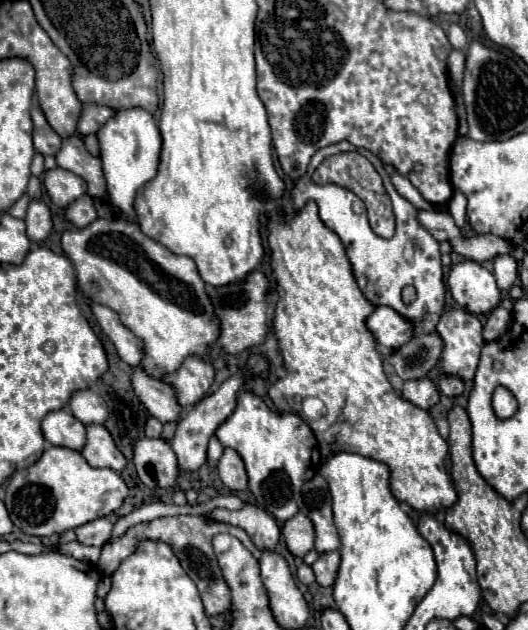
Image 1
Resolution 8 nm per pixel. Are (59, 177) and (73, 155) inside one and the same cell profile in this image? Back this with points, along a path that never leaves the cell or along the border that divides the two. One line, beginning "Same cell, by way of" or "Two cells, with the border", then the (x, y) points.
Two cells, with the border (58, 167), (65, 168), (65, 170), (81, 176), (88, 184), (88, 193)

